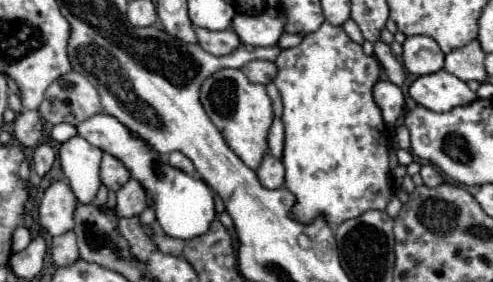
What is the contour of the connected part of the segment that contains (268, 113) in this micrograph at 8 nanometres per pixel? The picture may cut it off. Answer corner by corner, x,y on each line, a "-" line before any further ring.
224,69
216,75
208,77
200,89
200,101
212,119
212,123
220,129
230,149
250,167
258,169
264,155
268,153
268,129
272,125
272,101
266,93
264,85
250,83
248,77
240,69

